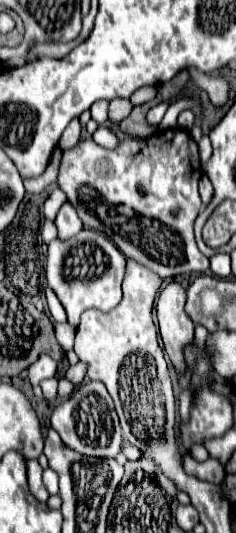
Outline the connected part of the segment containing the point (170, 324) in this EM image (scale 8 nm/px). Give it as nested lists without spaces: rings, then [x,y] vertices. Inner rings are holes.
[[[169,282],[157,300],[157,318],[161,328],[161,338],[165,344],[165,352],[175,364],[177,372],[185,368],[183,362],[183,346],[193,342],[195,324],[185,312],[185,288],[179,282]]]

